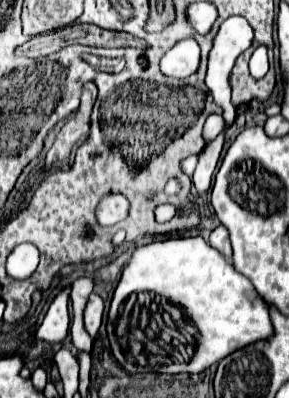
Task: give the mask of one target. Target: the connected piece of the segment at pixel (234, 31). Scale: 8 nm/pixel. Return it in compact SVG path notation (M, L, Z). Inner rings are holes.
M230 16L222 22L216 38L214 48L210 50L208 58L208 74L206 74L206 86L210 94L216 98L218 104L224 108L224 122L226 130L234 124L236 108L230 102L230 74L234 68L236 58L252 46L254 30L242 16Z

